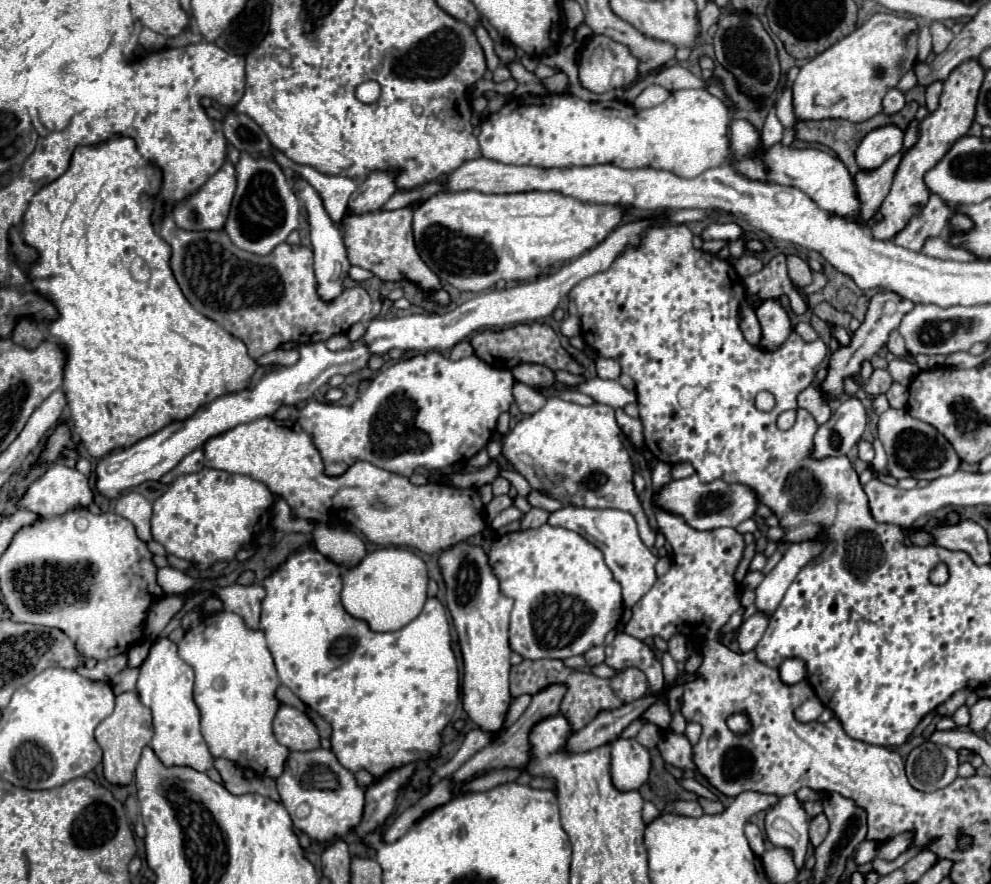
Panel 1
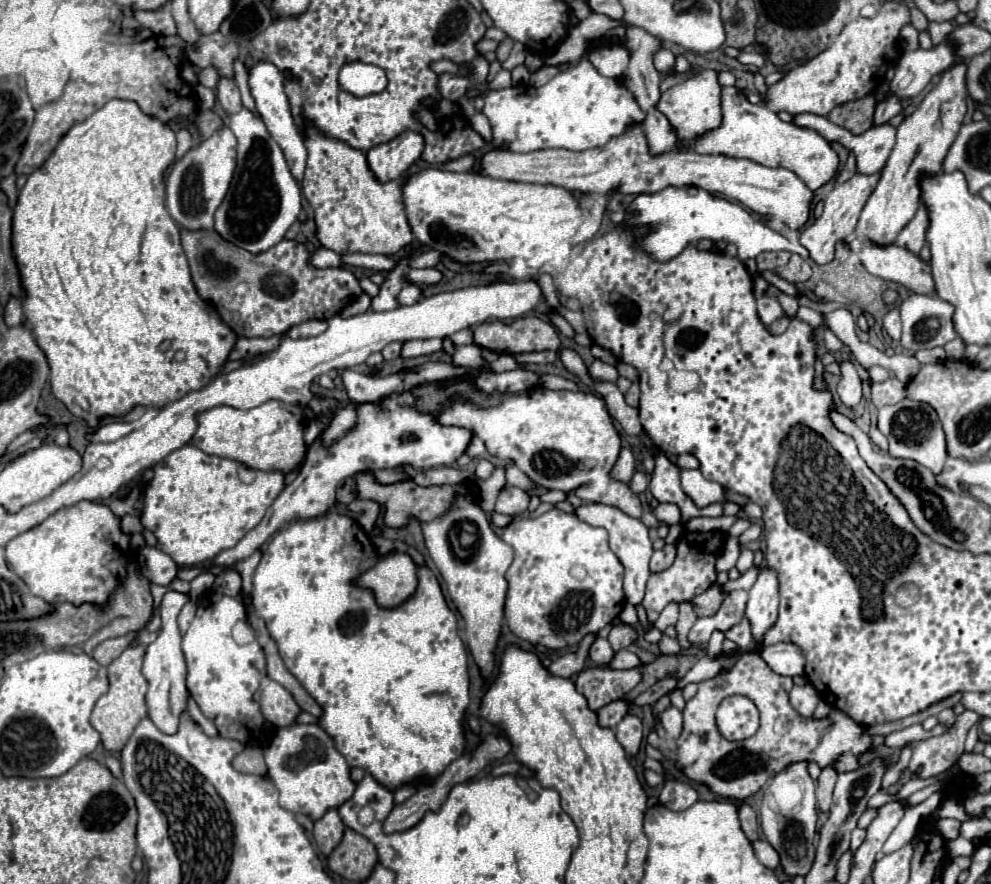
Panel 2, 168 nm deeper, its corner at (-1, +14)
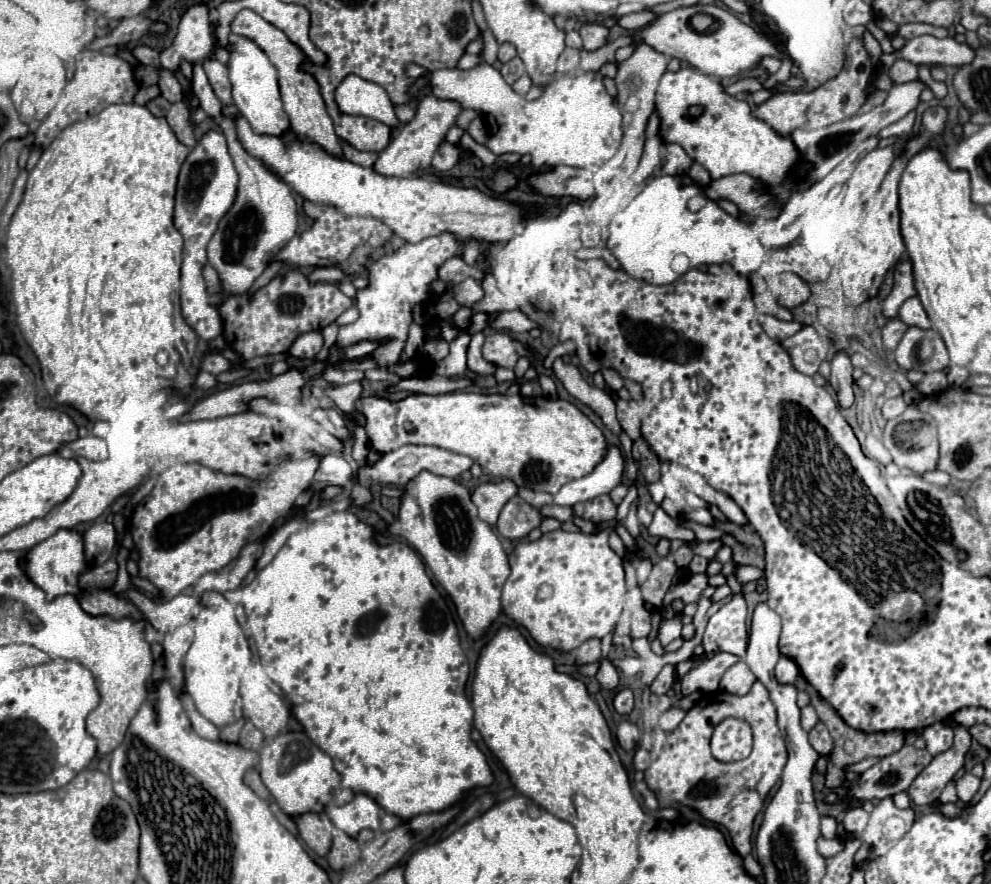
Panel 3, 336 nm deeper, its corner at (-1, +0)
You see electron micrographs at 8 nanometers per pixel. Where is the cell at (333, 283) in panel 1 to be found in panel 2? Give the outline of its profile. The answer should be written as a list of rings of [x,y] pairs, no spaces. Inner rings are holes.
[[[260,60],[260,62],[252,64],[250,70],[248,70],[248,88],[250,88],[250,94],[252,94],[254,102],[256,102],[256,112],[260,114],[262,122],[266,124],[270,136],[282,148],[292,176],[296,180],[302,180],[304,178],[304,168],[306,168],[306,146],[304,146],[302,134],[298,132],[298,126],[294,124],[294,116],[290,112],[290,102],[288,102],[288,96],[284,92],[284,76],[282,76],[282,72],[272,62]]]

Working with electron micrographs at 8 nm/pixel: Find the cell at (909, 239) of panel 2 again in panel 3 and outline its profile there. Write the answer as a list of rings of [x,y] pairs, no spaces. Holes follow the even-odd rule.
[[[902,260],[894,268],[894,288],[890,296],[884,300],[882,314],[886,318],[896,318],[898,308],[908,300],[916,296],[916,284],[914,284],[914,272],[912,272],[912,262]]]

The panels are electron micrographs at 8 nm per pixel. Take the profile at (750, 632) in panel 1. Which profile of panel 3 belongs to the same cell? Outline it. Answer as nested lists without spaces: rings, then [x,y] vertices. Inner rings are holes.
[[[716,652],[712,658],[704,658],[698,666],[694,666],[682,680],[682,694],[692,694],[696,690],[714,692],[718,690],[718,682],[722,674],[740,658],[730,652]]]

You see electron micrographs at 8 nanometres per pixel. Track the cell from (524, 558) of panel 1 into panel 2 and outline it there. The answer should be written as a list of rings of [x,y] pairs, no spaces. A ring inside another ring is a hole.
[[[554,508],[538,518],[510,522],[502,534],[502,540],[514,548],[514,562],[506,572],[508,592],[504,608],[508,626],[518,638],[554,650],[576,646],[586,634],[598,634],[598,630],[602,630],[622,612],[624,566],[610,550],[604,528],[594,528],[576,516]]]

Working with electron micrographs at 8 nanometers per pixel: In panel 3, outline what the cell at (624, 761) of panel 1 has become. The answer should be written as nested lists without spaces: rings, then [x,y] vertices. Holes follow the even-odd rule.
[[[624,722],[624,724],[620,724],[616,738],[618,738],[620,748],[634,750],[636,748],[636,740],[638,740],[638,728],[632,722]]]

